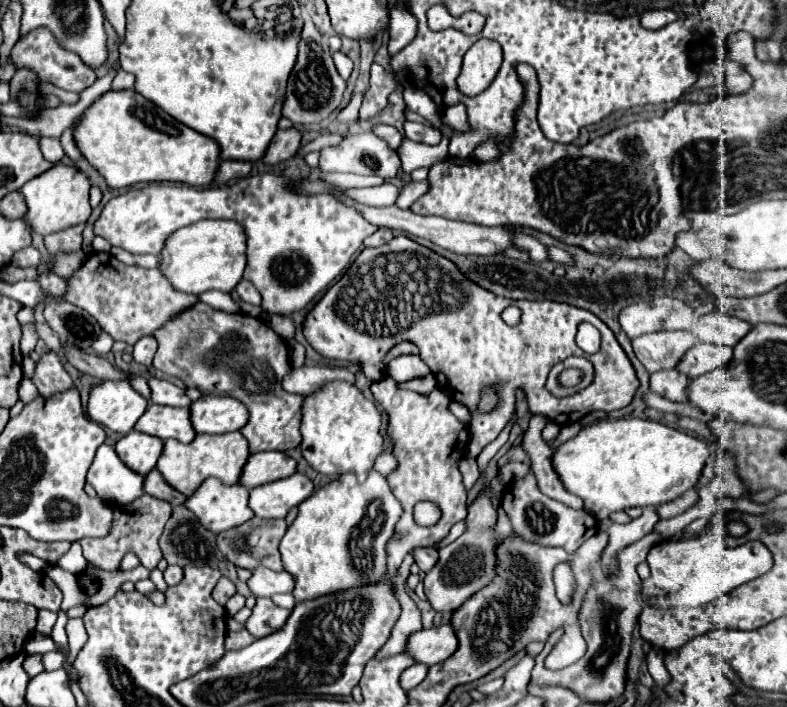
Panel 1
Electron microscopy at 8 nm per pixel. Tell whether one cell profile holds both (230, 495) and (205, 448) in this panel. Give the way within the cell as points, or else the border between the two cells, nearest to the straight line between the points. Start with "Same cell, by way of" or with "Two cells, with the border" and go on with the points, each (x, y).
Two cells, with the border (187, 497), (193, 496), (193, 493), (196, 493), (196, 490), (208, 478), (217, 478), (227, 485), (239, 483)

